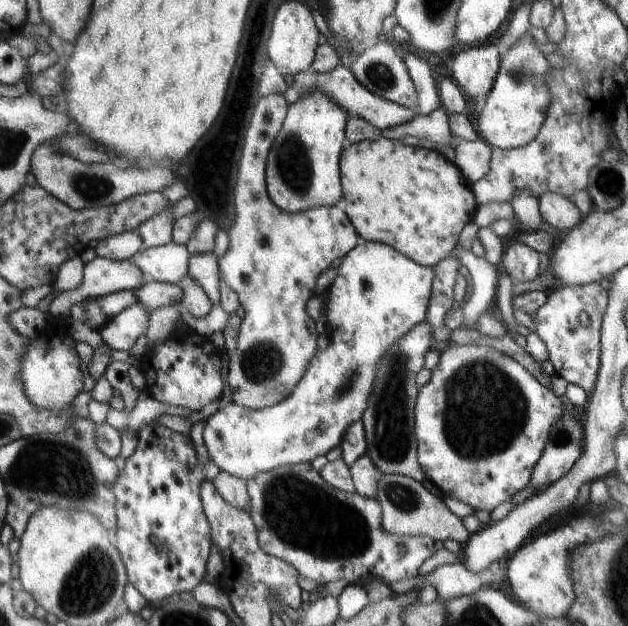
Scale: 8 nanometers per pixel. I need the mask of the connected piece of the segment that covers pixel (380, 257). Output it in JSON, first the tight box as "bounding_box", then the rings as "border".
{"bounding_box":[203,241,435,481],"border":[[[362,241],[342,260],[338,275],[324,295],[329,345],[310,361],[305,375],[289,397],[265,409],[252,410],[234,402],[220,408],[207,419],[203,439],[209,458],[221,471],[247,481],[281,466],[311,464],[314,458],[326,456],[342,442],[348,427],[360,421],[371,396],[380,359],[401,336],[427,320],[435,268],[416,264],[395,248],[384,243]]]}

